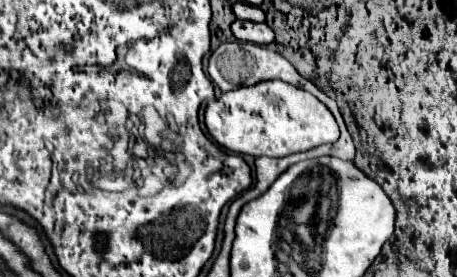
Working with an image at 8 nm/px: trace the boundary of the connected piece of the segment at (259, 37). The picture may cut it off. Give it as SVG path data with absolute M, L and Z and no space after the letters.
M235 20L231 24L231 32L237 40L243 42L253 42L253 44L269 44L275 40L273 30L267 24L255 24L255 22L243 22L243 20Z

